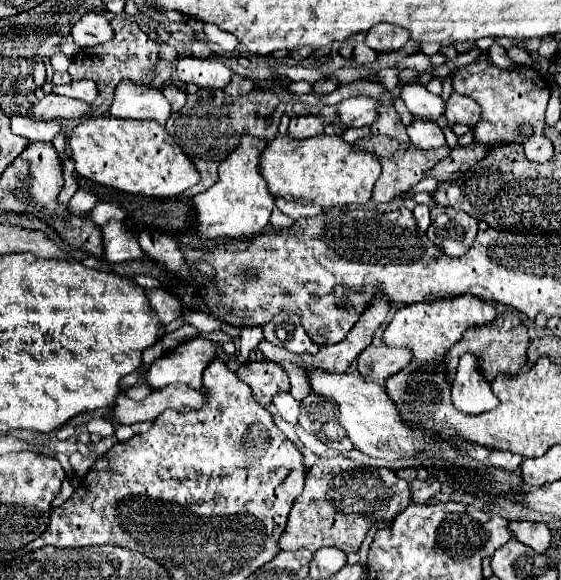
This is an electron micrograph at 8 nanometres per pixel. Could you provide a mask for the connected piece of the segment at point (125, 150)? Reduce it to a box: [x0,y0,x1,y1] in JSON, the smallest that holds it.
[68,114,200,198]

